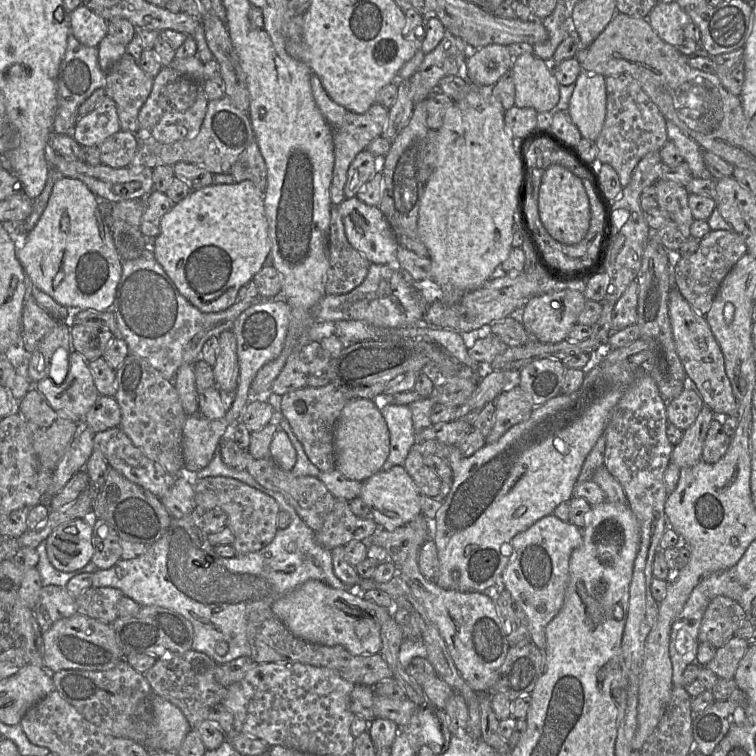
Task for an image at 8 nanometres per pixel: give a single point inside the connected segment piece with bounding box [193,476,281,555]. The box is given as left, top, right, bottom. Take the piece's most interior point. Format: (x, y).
(252, 515)

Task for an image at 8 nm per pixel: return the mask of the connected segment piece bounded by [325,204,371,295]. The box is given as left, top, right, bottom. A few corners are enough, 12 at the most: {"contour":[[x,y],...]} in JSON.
{"contour":[[338,206],[331,207],[325,291],[346,294],[370,262],[347,240]]}

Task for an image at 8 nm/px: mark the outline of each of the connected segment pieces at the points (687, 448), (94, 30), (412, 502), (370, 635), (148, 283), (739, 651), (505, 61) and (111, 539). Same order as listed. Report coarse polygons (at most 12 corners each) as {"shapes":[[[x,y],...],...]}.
{"shapes":[[[704,405],[683,431],[670,462],[683,469],[702,460],[713,411]],[[81,4],[70,13],[71,33],[97,47],[107,21]],[[404,466],[363,481],[359,497],[388,531],[422,512]],[[303,583],[271,609],[294,636],[380,653],[391,610]],[[150,243],[111,311],[129,354],[169,381],[260,297],[202,312]],[[733,636],[705,667],[733,679],[749,646]],[[507,46],[469,52],[463,73],[493,86],[511,69]],[[97,519],[92,533],[97,569],[121,559],[120,537],[113,526]]]}

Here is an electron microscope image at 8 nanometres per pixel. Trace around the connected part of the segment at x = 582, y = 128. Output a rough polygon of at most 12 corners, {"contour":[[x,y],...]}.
{"contour":[[582,71],[567,113],[595,141],[606,116],[605,78]]}

